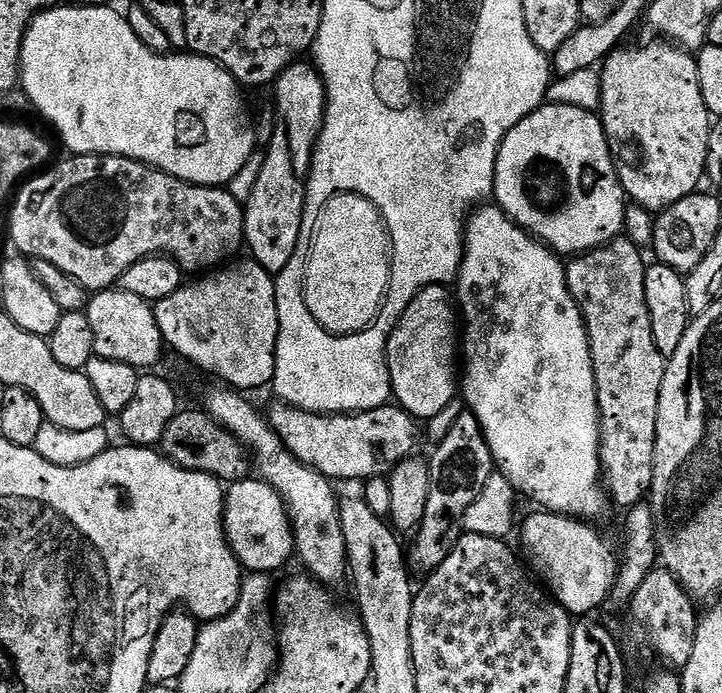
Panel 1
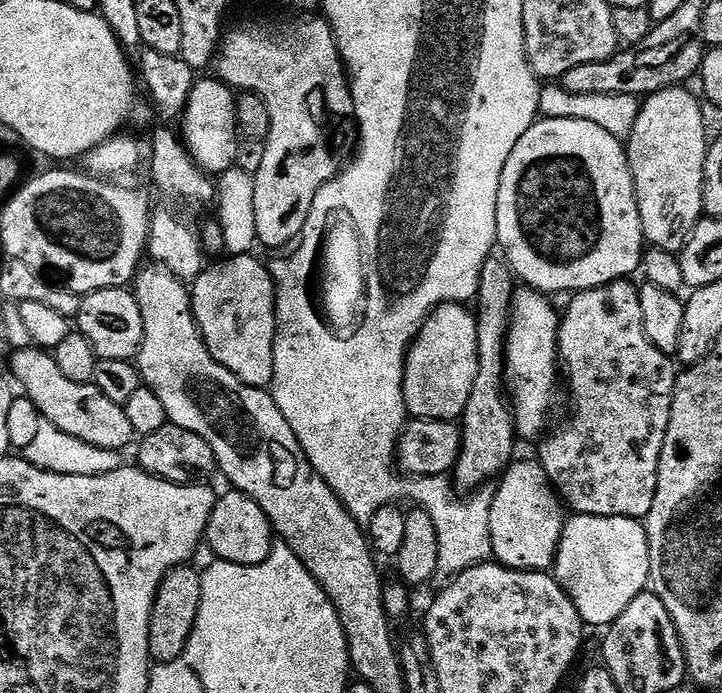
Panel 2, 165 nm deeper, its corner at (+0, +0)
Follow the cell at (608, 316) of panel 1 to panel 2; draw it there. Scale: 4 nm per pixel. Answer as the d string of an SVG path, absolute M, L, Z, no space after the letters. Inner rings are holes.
M623 278L575 293L569 299L572 301L568 309L562 312L560 364L563 379L564 376L568 379L568 392L572 395L572 413L568 420L562 421L556 429L553 427L539 441L538 459L561 501L573 513L582 516L625 516L643 521L650 514L650 506L654 506L656 471L672 417L678 368L673 357L658 350L658 346L646 338L640 294L632 282Z

